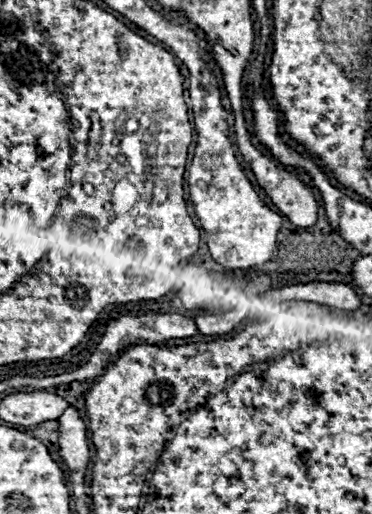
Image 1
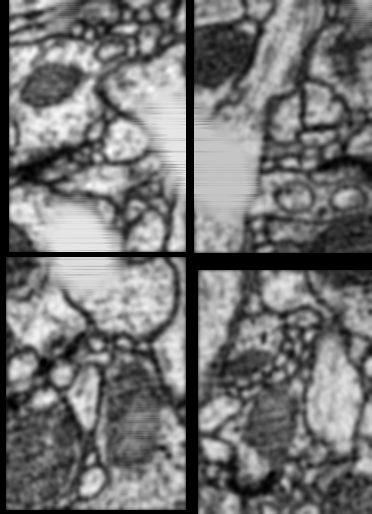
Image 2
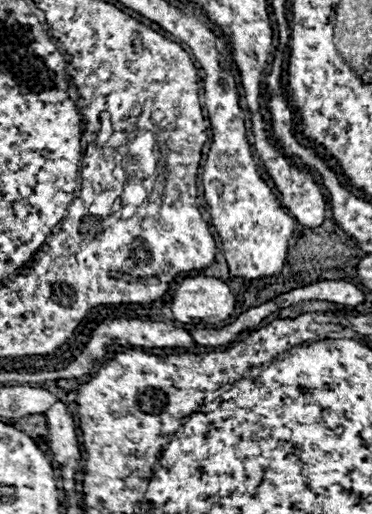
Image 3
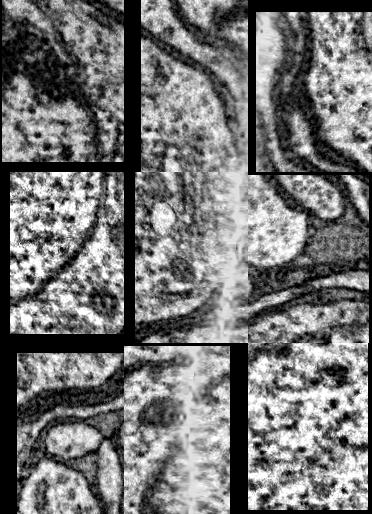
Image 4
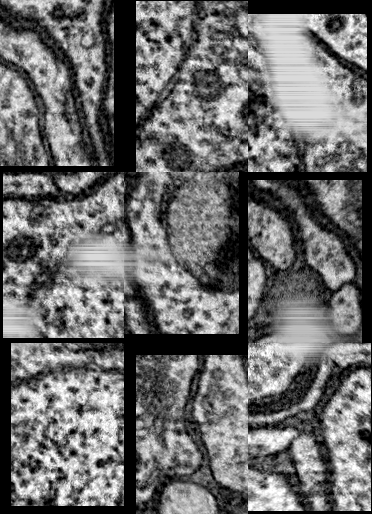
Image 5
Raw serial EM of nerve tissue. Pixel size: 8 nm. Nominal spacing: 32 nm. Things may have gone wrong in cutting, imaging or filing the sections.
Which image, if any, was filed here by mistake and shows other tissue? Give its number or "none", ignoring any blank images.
2

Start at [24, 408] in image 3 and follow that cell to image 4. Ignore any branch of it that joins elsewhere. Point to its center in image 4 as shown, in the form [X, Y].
[70, 440]

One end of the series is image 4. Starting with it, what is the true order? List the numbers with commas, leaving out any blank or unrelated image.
4, 1, 3, 5

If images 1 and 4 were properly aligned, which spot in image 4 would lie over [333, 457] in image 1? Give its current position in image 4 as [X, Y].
[357, 435]

